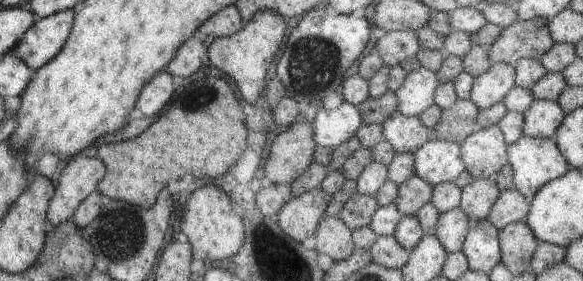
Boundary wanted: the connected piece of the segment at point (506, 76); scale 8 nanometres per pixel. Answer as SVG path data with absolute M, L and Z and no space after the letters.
M504 62L491 66L474 77L468 99L478 109L493 106L499 102L514 85L514 65Z

